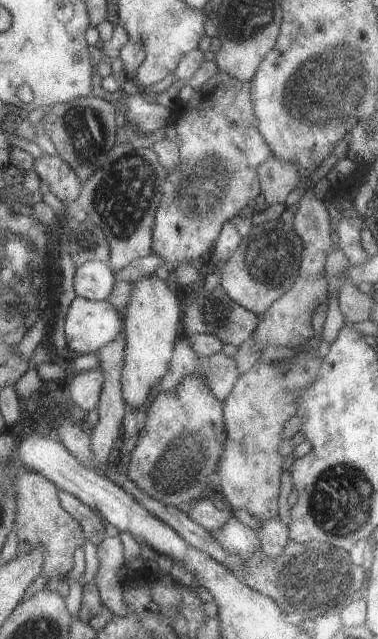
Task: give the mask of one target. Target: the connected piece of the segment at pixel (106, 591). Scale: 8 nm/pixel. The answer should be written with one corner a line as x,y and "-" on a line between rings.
103,537
97,545
97,573
95,573
95,589
97,595
113,615
123,617
127,613
127,605
121,593
121,581
117,581
117,571
125,565
123,543
119,537

